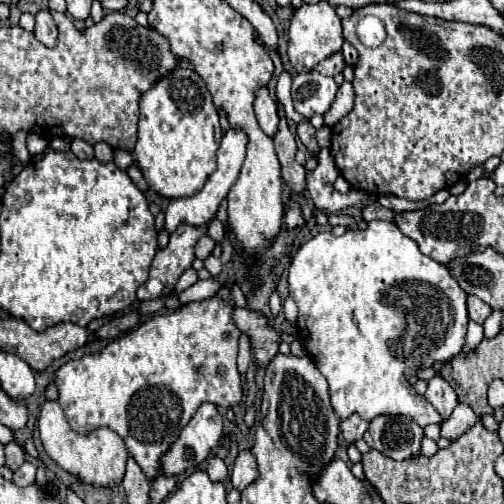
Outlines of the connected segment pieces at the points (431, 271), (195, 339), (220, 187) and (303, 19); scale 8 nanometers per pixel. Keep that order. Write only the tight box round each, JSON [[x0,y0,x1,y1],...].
[[289,220,467,426],[55,296,243,480],[165,130,247,232],[289,2,343,72]]

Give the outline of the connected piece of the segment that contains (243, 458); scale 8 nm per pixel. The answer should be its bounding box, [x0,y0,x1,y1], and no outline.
[231,450,257,492]

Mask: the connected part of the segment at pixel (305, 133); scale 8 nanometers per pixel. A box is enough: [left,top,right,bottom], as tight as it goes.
[297,122,321,160]

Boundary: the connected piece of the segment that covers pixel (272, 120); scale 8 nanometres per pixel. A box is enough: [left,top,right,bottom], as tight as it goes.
[255,86,279,136]

